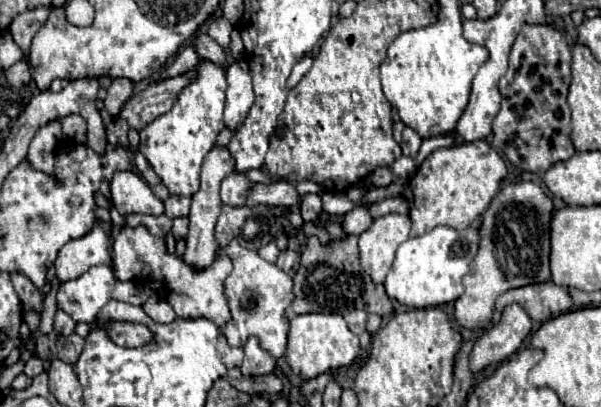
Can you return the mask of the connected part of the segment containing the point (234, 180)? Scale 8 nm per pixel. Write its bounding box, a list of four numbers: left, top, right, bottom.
[221,175,251,207]

